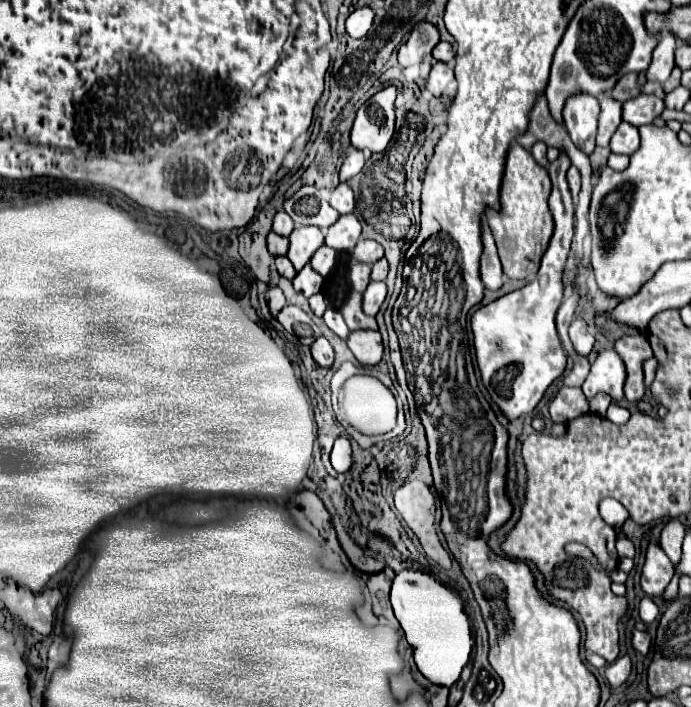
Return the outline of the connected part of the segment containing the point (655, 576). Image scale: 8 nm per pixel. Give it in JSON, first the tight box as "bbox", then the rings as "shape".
{"bbox":[640,541,674,597],"shape":[[[652,541],[646,549],[646,561],[644,571],[640,577],[640,587],[648,597],[662,597],[668,583],[674,577],[674,565],[668,559],[668,555],[662,551],[662,547]]]}

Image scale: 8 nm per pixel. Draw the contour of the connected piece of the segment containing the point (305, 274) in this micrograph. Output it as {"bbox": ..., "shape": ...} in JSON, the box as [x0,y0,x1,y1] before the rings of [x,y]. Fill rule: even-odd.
{"bbox":[292,265,322,297],"shape":[[[306,265],[302,271],[298,271],[298,275],[292,279],[294,289],[298,293],[302,293],[304,297],[312,297],[314,293],[318,293],[322,289],[322,275],[318,275],[310,265]]]}

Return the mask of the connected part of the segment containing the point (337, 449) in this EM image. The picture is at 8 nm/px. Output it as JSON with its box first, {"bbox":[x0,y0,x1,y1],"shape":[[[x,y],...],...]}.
{"bbox":[332,437,352,473],"shape":[[[338,437],[332,449],[332,467],[336,469],[336,473],[346,473],[352,465],[352,447],[348,437]]]}

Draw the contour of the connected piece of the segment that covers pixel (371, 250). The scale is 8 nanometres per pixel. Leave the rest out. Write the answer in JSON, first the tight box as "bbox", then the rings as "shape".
{"bbox":[354,239,384,263],"shape":[[[364,239],[358,241],[356,249],[354,249],[354,259],[360,263],[376,263],[384,257],[384,249],[380,243],[372,241],[372,239]]]}

